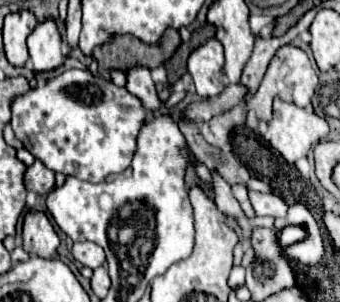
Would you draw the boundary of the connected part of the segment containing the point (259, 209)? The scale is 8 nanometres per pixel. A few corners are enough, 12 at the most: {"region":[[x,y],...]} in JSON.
{"region":[[249,191],[255,215],[285,217],[285,201],[273,193]]}

